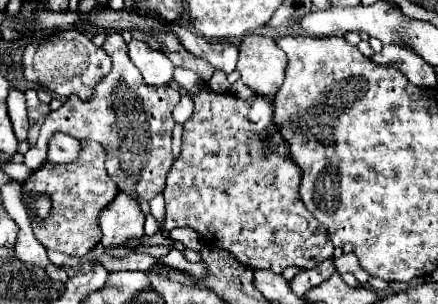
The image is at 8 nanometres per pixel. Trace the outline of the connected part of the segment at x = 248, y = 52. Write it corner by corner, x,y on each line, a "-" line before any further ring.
260,34
242,38
238,72
242,74
242,82
256,94
272,100
284,82
286,66
286,54
272,38

